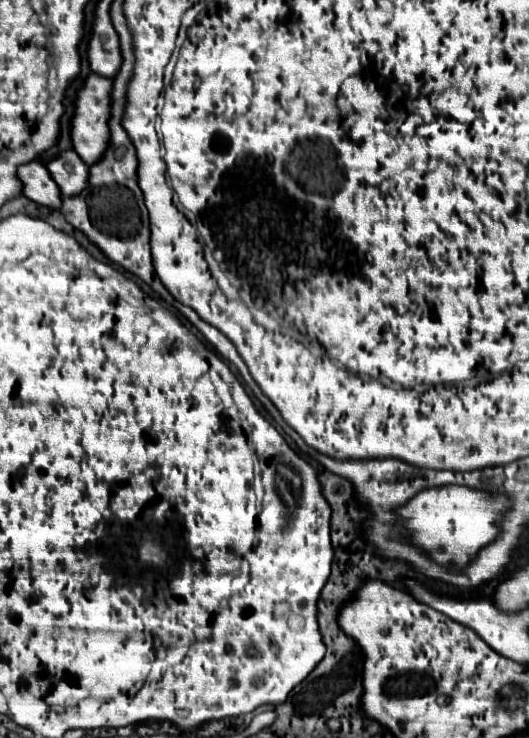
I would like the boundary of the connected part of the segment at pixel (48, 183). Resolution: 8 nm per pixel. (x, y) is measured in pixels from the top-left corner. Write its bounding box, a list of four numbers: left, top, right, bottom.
[17,161,61,209]

